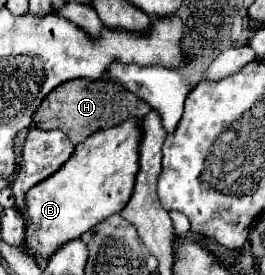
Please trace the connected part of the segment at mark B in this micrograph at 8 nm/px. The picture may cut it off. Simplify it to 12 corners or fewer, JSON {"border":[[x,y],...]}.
{"border":[[140,119],[96,131],[28,191],[26,245],[48,259],[122,211]]}

